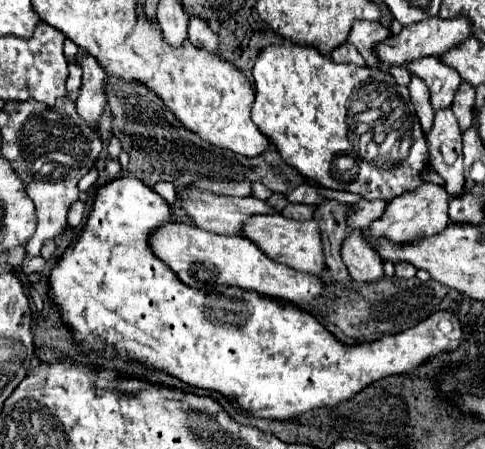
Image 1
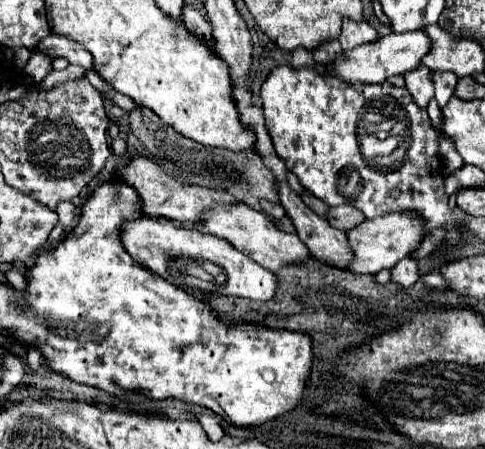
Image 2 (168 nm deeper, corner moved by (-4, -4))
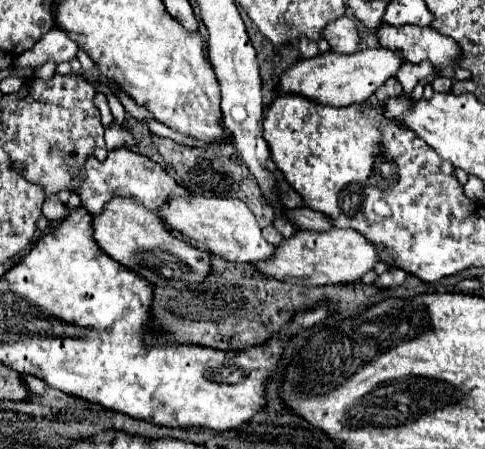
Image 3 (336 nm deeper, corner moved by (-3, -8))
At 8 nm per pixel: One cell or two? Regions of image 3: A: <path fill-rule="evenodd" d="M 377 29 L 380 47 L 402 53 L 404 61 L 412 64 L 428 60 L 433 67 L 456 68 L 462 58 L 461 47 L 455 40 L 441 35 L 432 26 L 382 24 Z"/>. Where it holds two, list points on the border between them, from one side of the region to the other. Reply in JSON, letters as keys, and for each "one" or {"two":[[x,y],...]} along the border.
{"A":"one"}

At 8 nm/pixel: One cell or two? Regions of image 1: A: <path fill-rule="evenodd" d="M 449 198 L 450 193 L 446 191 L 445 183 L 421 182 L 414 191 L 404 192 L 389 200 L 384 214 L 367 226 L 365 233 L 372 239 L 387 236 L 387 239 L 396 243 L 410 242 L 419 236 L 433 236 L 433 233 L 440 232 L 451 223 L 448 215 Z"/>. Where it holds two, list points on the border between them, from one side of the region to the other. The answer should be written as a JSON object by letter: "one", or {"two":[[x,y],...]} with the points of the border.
{"A":"one"}

